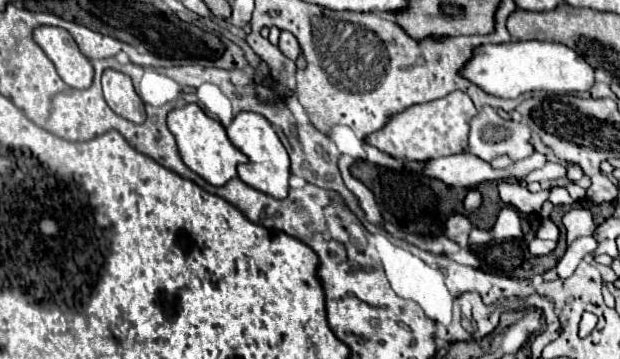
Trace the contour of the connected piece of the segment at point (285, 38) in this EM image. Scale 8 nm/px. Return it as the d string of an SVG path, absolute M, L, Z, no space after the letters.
M282 32L282 34L280 34L278 48L280 48L280 52L282 52L284 56L288 56L290 60L296 60L296 58L300 56L300 44L298 44L296 36L290 34L290 32Z

